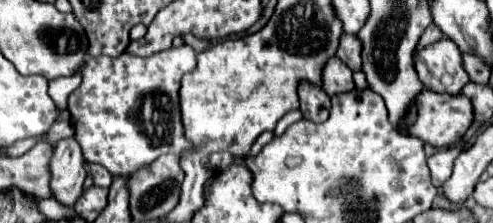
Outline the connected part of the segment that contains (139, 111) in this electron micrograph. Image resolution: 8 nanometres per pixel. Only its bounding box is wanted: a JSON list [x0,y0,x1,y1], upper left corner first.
[68,44,196,176]

